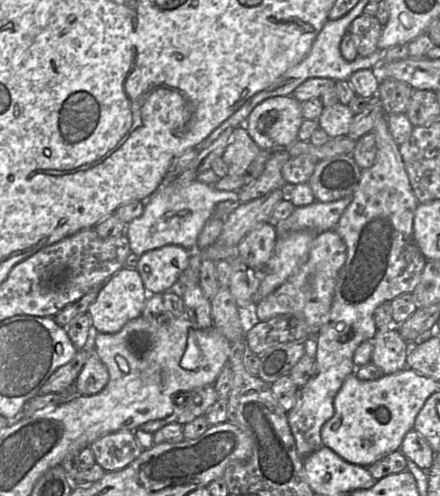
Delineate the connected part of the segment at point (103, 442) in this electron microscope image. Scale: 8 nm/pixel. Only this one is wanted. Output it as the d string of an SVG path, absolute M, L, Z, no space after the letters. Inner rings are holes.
M118 431L105 435L89 447L105 472L119 471L136 460L144 449L137 442L135 431Z

